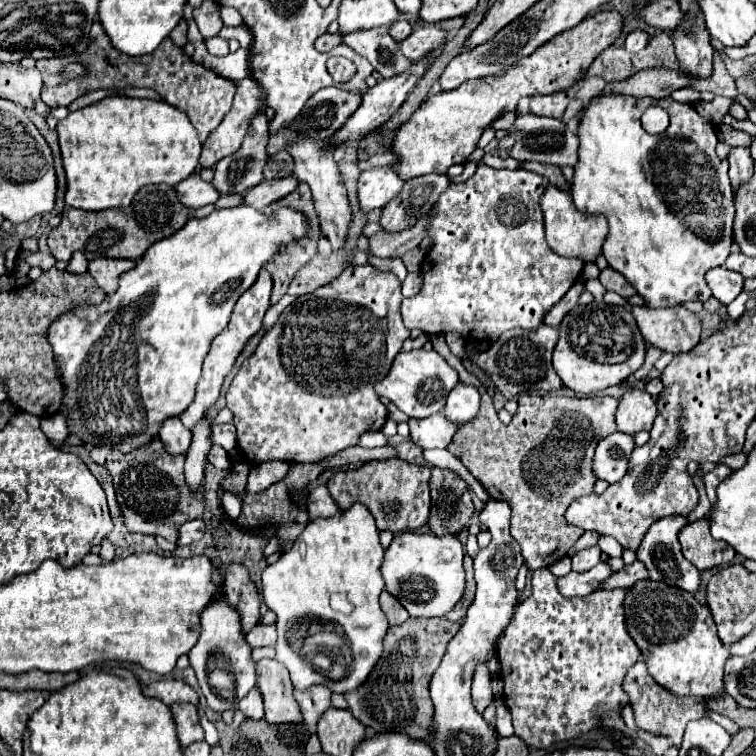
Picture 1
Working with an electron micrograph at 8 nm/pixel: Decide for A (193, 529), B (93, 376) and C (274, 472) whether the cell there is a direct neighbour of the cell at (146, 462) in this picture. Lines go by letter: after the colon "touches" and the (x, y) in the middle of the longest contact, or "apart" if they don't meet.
A: touches (182, 524)
B: touches (119, 450)
C: apart

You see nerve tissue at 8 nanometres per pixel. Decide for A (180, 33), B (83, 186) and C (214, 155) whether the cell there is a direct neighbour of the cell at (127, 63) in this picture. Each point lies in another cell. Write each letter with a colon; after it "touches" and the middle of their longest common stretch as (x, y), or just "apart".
A: touches (175, 43)
B: touches (186, 116)
C: touches (225, 114)

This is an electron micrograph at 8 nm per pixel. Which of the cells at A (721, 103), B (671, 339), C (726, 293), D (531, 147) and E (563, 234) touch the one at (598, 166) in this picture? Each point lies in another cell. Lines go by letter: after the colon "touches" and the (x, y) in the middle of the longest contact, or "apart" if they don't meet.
A: touches (703, 116)
B: touches (661, 307)
C: touches (706, 281)
D: touches (577, 149)
E: touches (592, 214)

